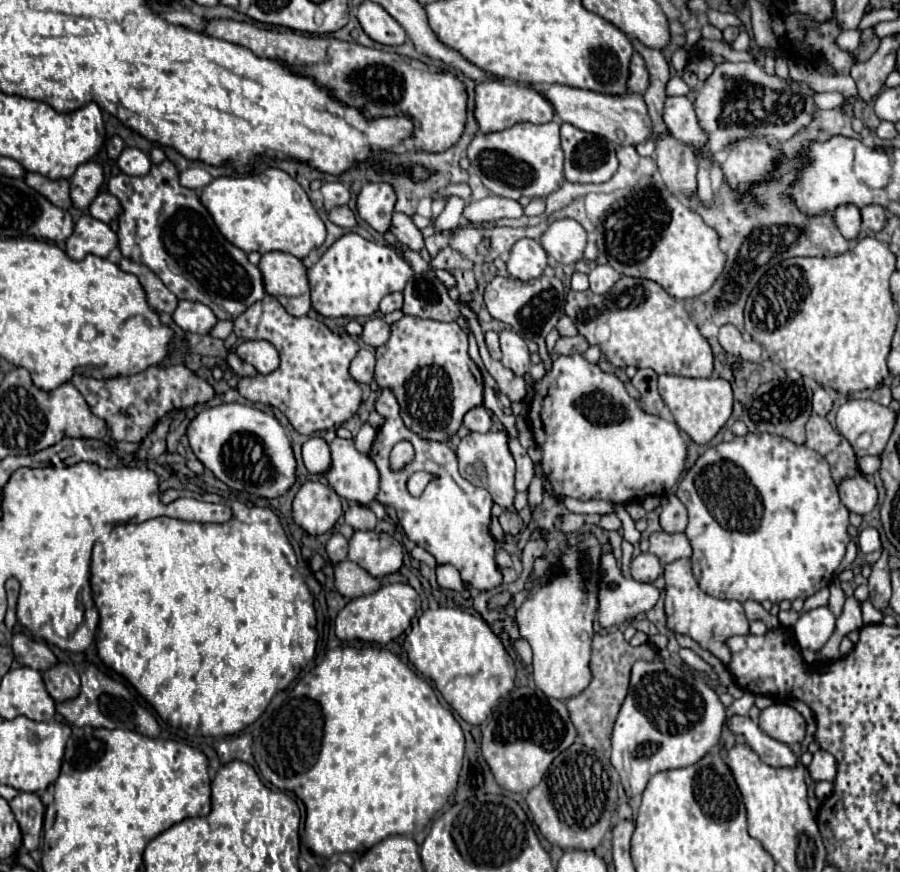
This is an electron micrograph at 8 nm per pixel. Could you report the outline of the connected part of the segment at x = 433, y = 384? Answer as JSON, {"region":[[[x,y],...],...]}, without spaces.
{"region":[[[404,315],[400,321],[392,323],[390,325],[390,337],[384,345],[380,345],[376,349],[376,373],[374,373],[374,379],[378,383],[380,389],[390,389],[394,393],[394,397],[398,397],[398,403],[400,403],[400,417],[404,421],[404,425],[420,435],[422,439],[428,439],[428,441],[448,441],[462,425],[462,417],[472,409],[472,407],[478,407],[482,405],[482,393],[484,393],[484,385],[482,385],[482,375],[480,375],[480,369],[476,367],[476,363],[470,359],[468,355],[468,335],[466,331],[458,325],[458,323],[444,323],[444,321],[430,321],[430,319],[420,319],[420,317],[410,317],[410,315]]]}

